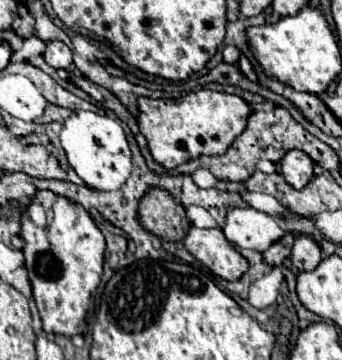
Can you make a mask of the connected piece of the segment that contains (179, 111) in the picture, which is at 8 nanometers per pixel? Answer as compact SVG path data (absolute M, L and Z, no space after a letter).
M196 90L182 98L138 98L138 124L148 140L152 156L166 168L174 168L202 154L224 154L234 138L246 128L252 114L250 104L238 96L216 90Z

